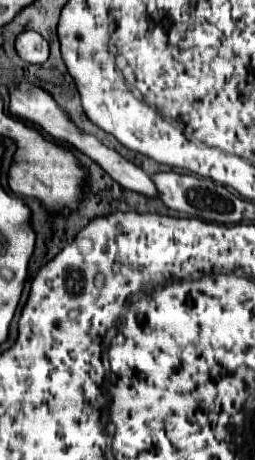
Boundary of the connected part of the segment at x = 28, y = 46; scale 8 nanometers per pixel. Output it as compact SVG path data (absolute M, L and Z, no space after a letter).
M28 31L20 33L20 37L16 39L16 51L28 63L44 63L50 55L50 45L40 33Z

